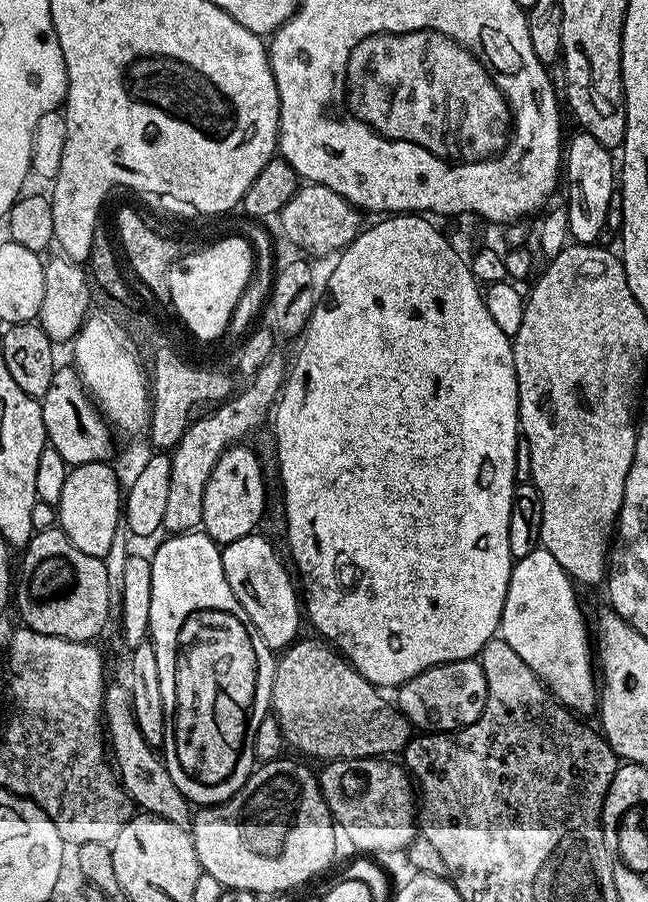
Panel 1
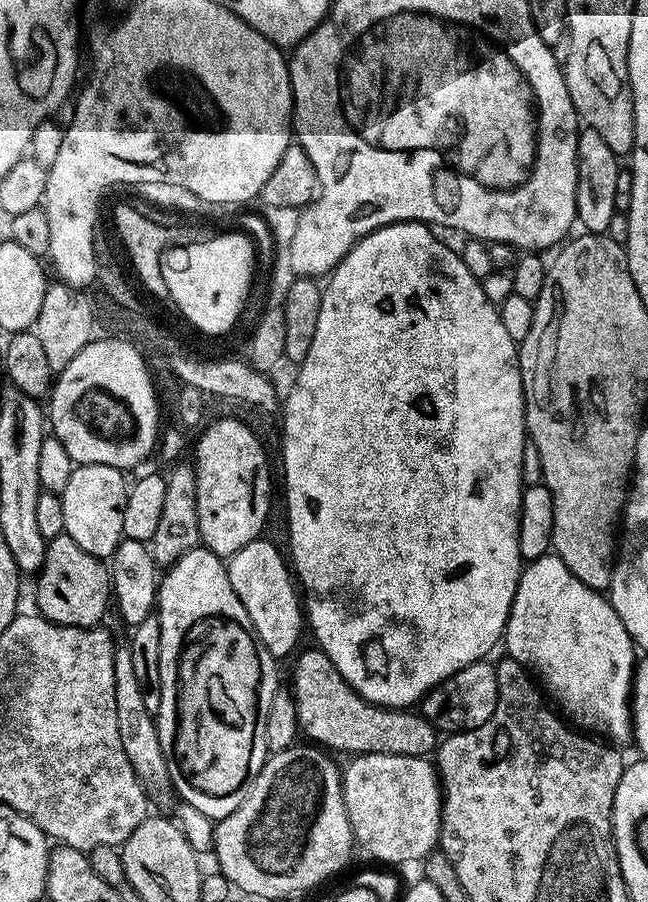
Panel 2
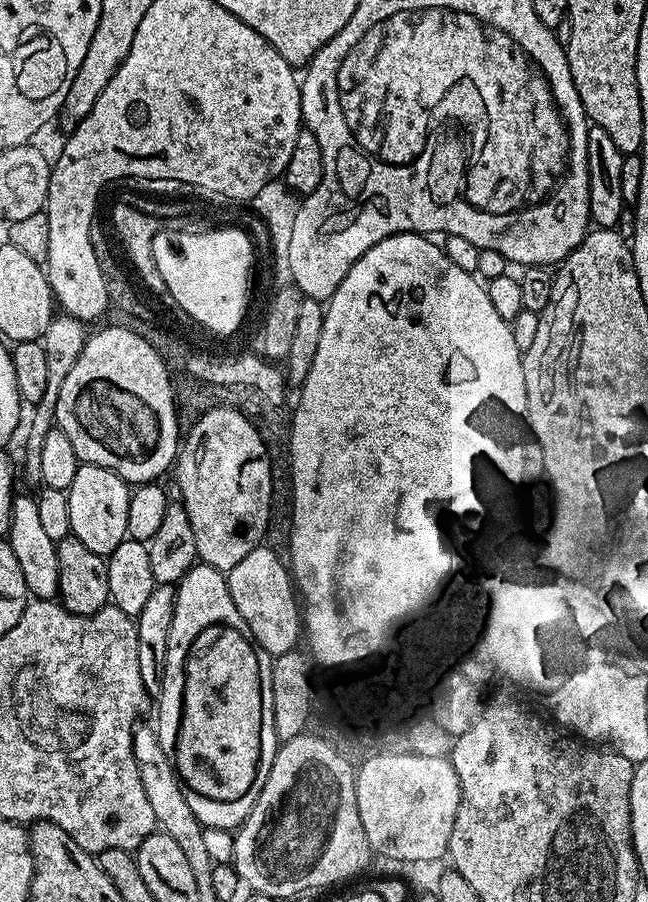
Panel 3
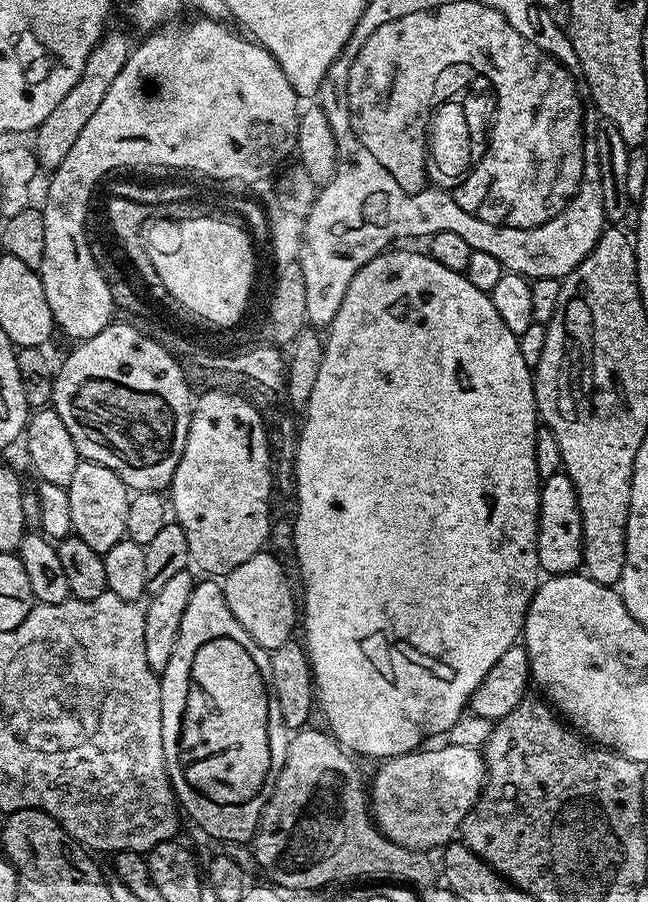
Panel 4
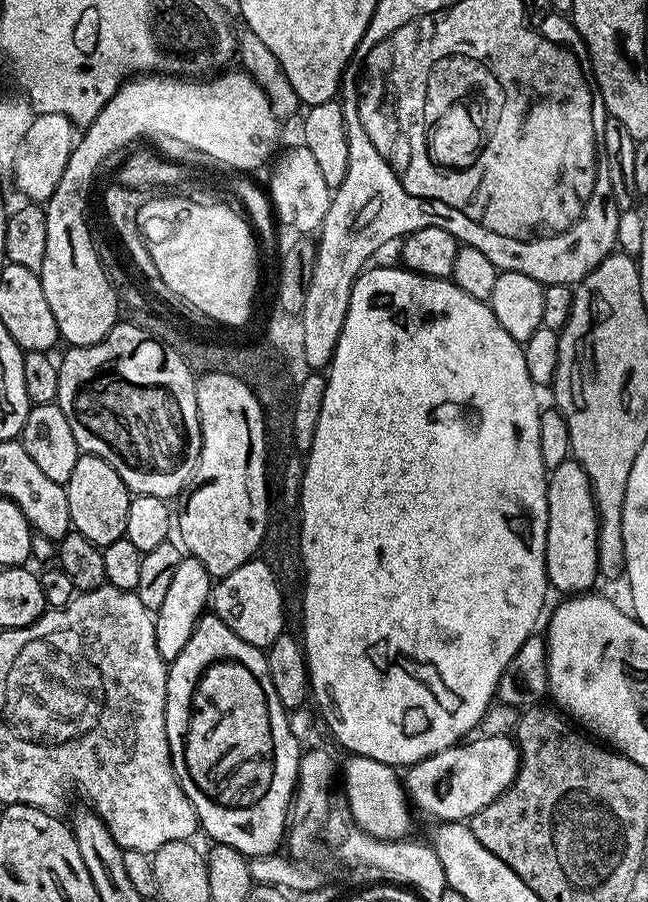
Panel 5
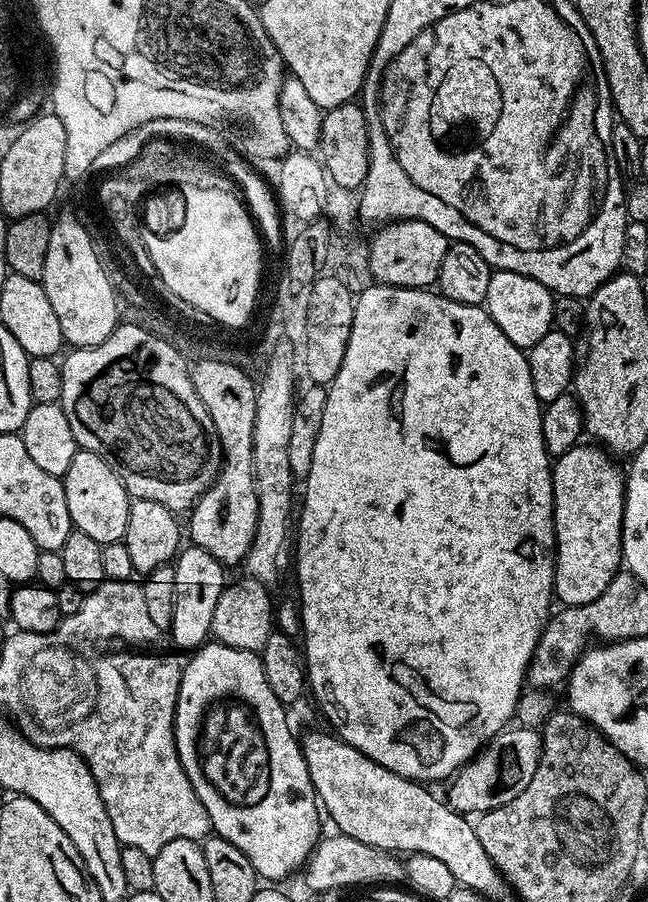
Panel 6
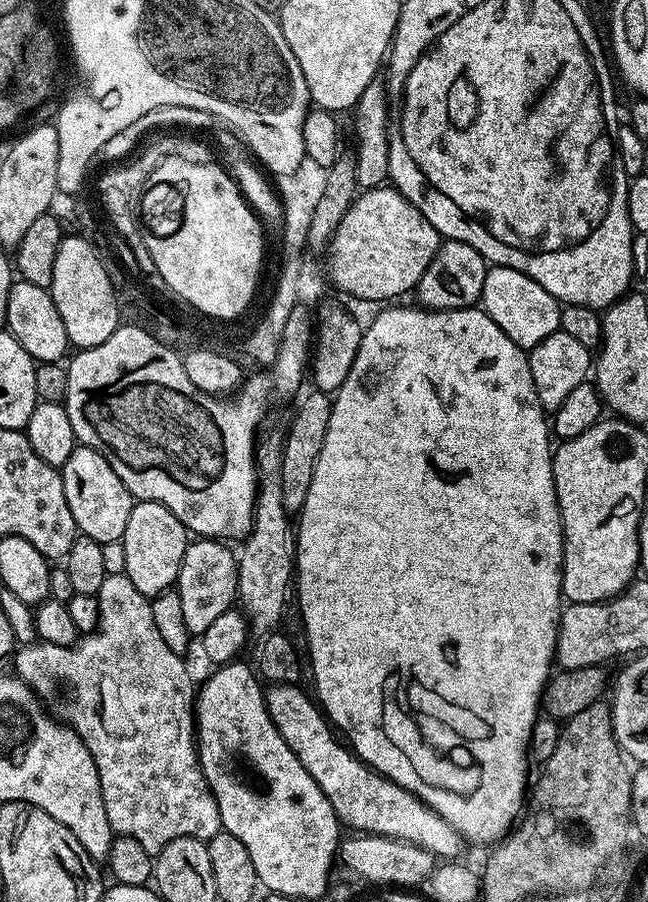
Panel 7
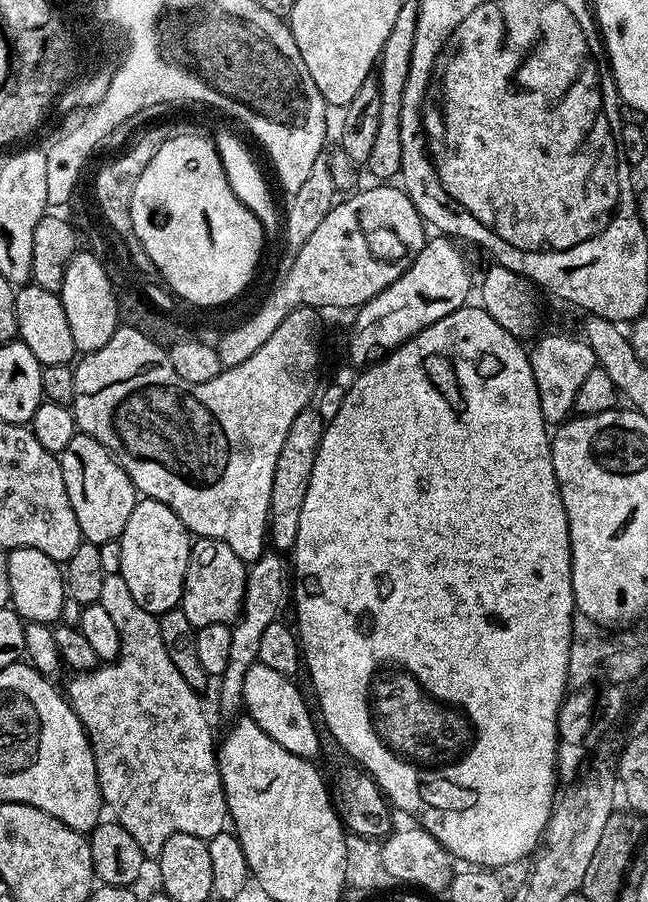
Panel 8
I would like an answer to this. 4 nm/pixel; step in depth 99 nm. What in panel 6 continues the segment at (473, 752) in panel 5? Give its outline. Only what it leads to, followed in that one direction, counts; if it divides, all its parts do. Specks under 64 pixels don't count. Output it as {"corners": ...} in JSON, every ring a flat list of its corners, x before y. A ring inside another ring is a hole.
{"corners":[[519,725,500,732,451,779,447,803,461,814,483,814,513,800,534,778,541,760,541,738,542,734,537,729]]}

